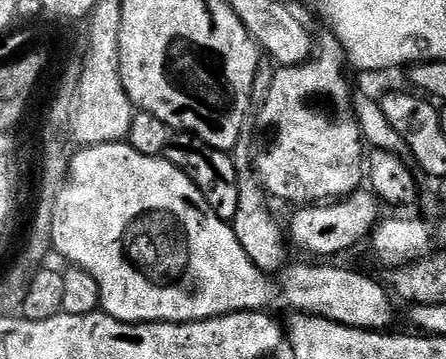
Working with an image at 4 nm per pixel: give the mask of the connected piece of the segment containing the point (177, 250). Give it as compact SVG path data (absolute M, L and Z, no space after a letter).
M121 141L79 149L70 162L68 209L56 227L54 249L95 279L105 313L122 322L199 322L242 310L270 312L273 306L278 310L292 306L296 312L331 318L362 330L382 332L393 327L394 302L389 292L358 270L290 264L277 275L278 282L273 282L275 279L249 258L239 231L218 215L202 187L181 165L173 166L166 160L136 152Z

